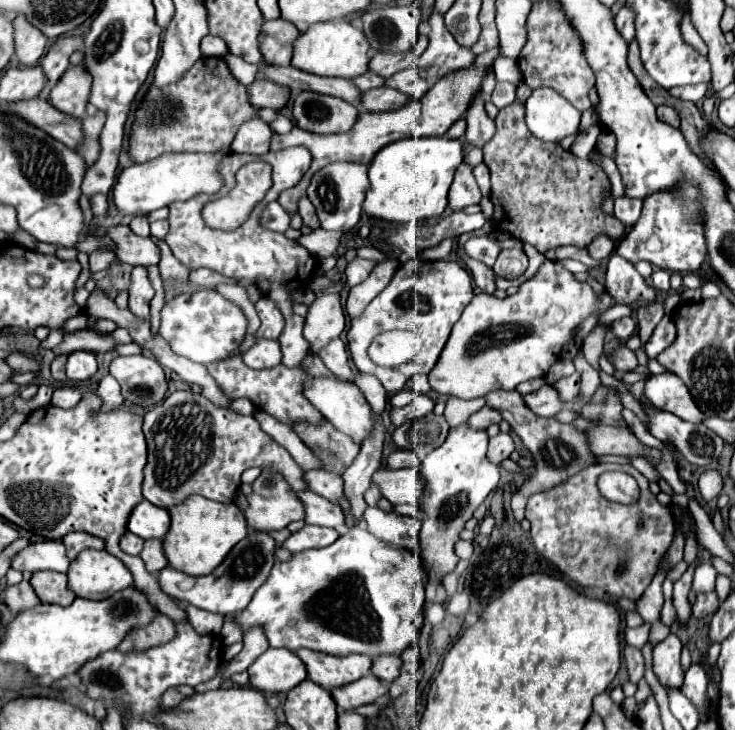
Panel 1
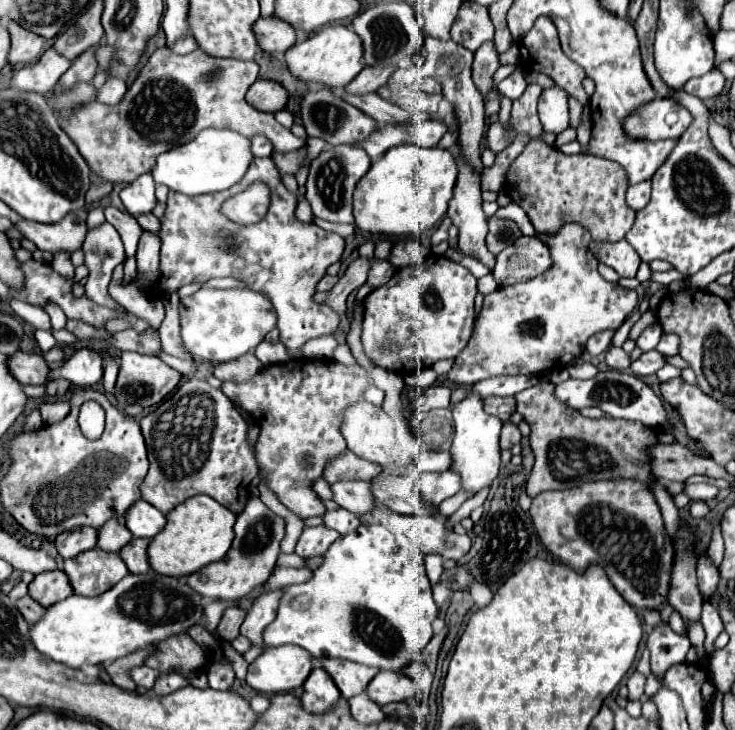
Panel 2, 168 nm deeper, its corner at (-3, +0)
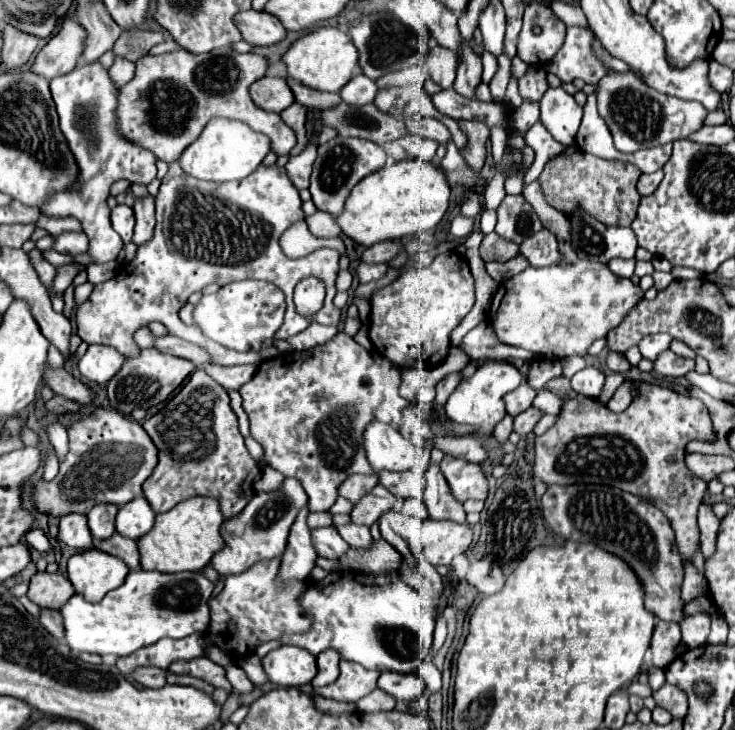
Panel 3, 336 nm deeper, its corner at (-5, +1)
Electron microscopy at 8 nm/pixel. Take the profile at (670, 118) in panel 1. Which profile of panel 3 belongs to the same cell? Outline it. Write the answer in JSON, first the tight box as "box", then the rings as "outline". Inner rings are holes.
{"box":[598,72,708,152],"outline":[[[612,72],[610,76],[604,76],[600,80],[598,110],[606,120],[614,136],[614,144],[620,152],[636,152],[642,148],[662,146],[666,142],[688,138],[690,132],[698,132],[698,128],[704,126],[704,118],[708,116],[708,110],[702,108],[702,104],[660,94],[640,82],[632,72]]]}

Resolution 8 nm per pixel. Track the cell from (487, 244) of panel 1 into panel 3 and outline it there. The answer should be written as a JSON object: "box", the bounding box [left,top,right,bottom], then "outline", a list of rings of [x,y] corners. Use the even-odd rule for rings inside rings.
{"box":[494,196,542,244],"outline":[[[506,196],[504,202],[498,206],[498,224],[494,232],[504,240],[520,244],[526,236],[538,230],[542,230],[542,224],[524,196]]]}

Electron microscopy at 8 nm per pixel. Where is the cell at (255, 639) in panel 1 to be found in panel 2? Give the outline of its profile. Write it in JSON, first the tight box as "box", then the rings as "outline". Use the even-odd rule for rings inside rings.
{"box":[240,589,284,645],"outline":[[[272,589],[272,591],[264,591],[260,597],[254,599],[240,627],[240,633],[246,635],[252,641],[252,645],[264,645],[262,631],[266,629],[266,625],[270,625],[276,619],[276,611],[282,595],[284,595],[284,589]]]}

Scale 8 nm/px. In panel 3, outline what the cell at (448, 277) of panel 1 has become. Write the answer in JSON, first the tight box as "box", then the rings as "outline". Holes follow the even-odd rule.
{"box":[368,252,474,366],"outline":[[[444,252],[434,258],[434,262],[426,268],[418,266],[408,272],[402,272],[400,278],[396,278],[392,284],[380,288],[370,298],[370,330],[368,336],[374,344],[374,348],[386,356],[396,366],[416,366],[418,362],[426,362],[430,366],[438,366],[450,350],[450,334],[452,330],[462,322],[462,318],[472,310],[474,306],[474,278],[470,274],[466,258],[462,258],[456,252]]]}

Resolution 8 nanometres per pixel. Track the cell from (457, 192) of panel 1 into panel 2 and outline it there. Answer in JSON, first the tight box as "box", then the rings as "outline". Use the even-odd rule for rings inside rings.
{"box":[422,37,484,173],"outline":[[[426,37],[424,43],[424,53],[426,53],[426,63],[422,67],[422,73],[428,77],[434,77],[436,81],[442,83],[442,93],[444,97],[450,101],[452,109],[456,109],[456,117],[460,123],[460,145],[462,145],[462,153],[466,155],[466,159],[470,161],[470,165],[482,173],[484,165],[480,161],[480,139],[484,133],[484,99],[480,95],[480,91],[476,89],[474,81],[472,81],[472,59],[474,53],[464,49],[462,45],[450,41],[440,41],[434,37]]]}

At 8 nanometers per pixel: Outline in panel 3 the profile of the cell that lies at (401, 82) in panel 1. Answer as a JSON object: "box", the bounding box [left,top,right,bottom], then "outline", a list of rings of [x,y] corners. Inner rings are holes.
{"box":[427,45,457,89],"outline":[[[433,45],[429,50],[427,62],[431,65],[429,75],[435,83],[442,89],[453,86],[457,69],[457,56],[454,52]]]}

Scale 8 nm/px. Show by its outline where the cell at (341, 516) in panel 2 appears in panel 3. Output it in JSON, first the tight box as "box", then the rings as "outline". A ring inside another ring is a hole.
{"box":[336,522,372,548],"outline":[[[348,522],[348,524],[342,524],[342,526],[336,526],[336,530],[350,546],[356,546],[356,548],[370,546],[370,542],[372,542],[368,526],[360,526],[360,524]]]}

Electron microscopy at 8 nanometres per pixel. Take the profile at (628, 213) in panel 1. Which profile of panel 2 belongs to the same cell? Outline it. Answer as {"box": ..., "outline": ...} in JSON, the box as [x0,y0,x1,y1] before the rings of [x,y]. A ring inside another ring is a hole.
{"box":[626,181,652,211],"outline":[[[642,181],[638,185],[630,185],[628,195],[626,195],[628,205],[632,205],[634,211],[636,209],[642,209],[650,201],[650,189],[652,189],[652,183],[650,181]]]}

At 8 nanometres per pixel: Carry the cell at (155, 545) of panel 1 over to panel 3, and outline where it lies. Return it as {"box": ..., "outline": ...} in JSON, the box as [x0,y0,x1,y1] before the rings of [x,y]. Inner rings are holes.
{"box":[98,534,140,570],"outline":[[[114,534],[110,540],[102,540],[98,544],[98,548],[102,552],[108,552],[112,556],[118,556],[126,562],[126,566],[130,570],[138,570],[140,568],[140,556],[138,556],[138,546],[134,540],[130,538],[124,538],[120,534]]]}

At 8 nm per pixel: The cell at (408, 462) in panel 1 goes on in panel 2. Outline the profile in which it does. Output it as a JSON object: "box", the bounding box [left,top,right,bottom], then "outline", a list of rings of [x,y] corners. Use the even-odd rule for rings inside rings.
{"box":[416,451,452,471],"outline":[[[420,451],[416,455],[416,465],[420,471],[448,471],[452,467],[452,455],[448,451]]]}

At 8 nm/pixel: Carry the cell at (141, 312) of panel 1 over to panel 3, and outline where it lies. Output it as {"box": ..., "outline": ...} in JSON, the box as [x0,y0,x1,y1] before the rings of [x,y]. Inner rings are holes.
{"box":[132,196,154,246],"outline":[[[148,196],[144,200],[136,200],[134,204],[136,214],[136,226],[134,226],[134,238],[132,242],[136,246],[142,246],[154,238],[154,198]]]}

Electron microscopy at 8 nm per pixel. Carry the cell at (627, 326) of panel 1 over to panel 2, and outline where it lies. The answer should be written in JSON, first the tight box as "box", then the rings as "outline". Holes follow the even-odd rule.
{"box":[636,323,660,351],"outline":[[[654,323],[654,325],[650,325],[650,327],[638,337],[636,345],[638,345],[642,351],[652,351],[652,349],[656,349],[658,341],[660,341],[660,325]]]}

